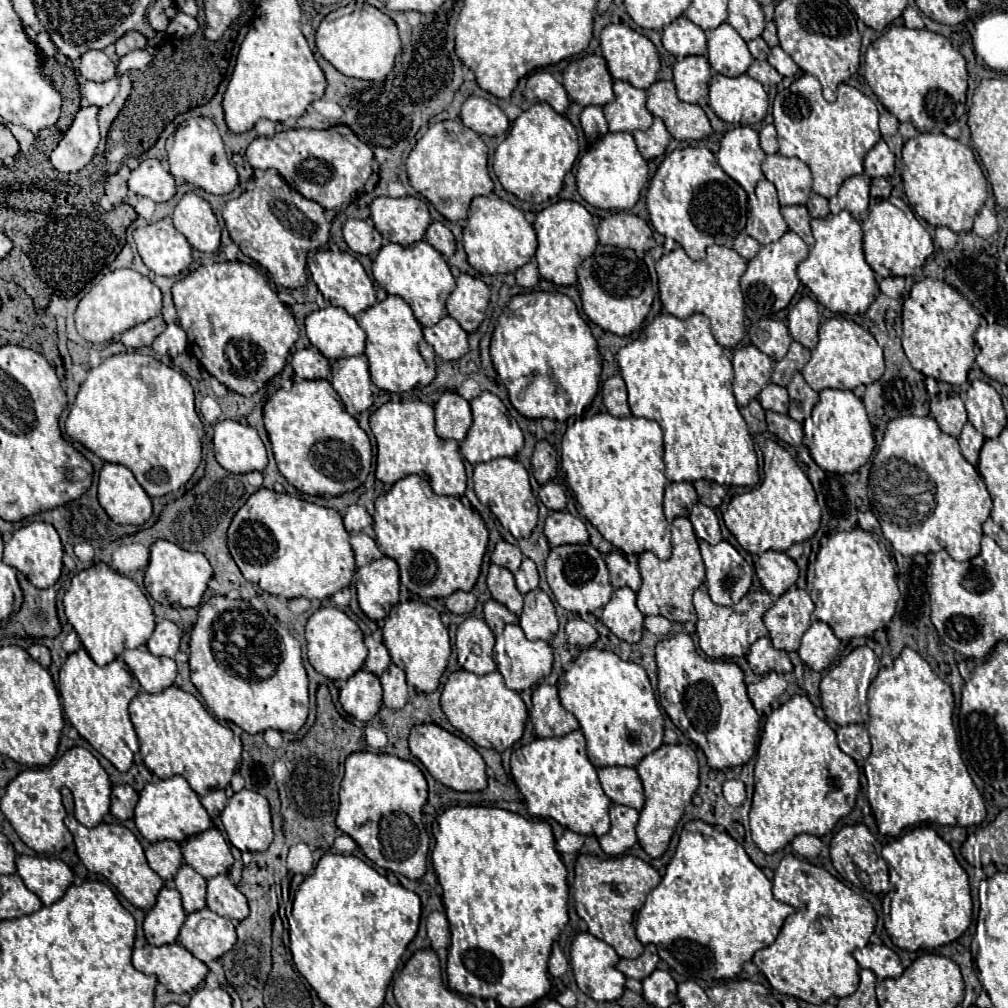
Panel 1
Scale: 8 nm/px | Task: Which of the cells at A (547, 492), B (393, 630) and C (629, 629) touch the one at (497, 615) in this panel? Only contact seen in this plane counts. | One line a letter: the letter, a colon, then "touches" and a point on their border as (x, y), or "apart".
A: apart
B: apart
C: apart

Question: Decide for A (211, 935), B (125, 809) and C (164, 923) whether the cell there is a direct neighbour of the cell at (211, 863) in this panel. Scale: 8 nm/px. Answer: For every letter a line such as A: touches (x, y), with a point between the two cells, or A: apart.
A: apart
B: apart
C: apart

